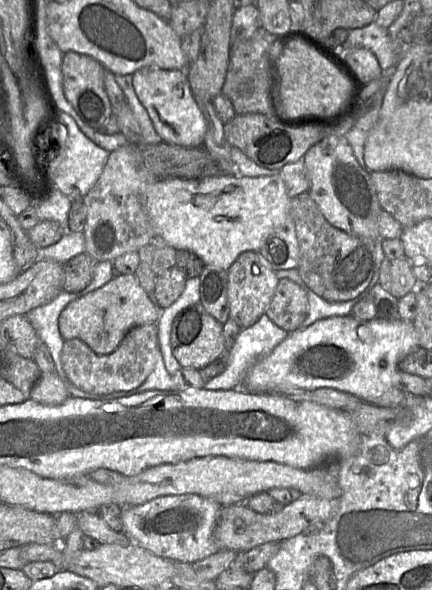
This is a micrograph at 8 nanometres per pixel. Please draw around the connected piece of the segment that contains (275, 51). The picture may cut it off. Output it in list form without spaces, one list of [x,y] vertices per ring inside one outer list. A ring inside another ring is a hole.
[[[262,26],[250,39],[231,45],[227,74],[221,93],[231,100],[237,115],[261,113],[272,115],[280,121],[276,100],[277,67],[278,57],[284,48],[284,40],[269,33]]]

